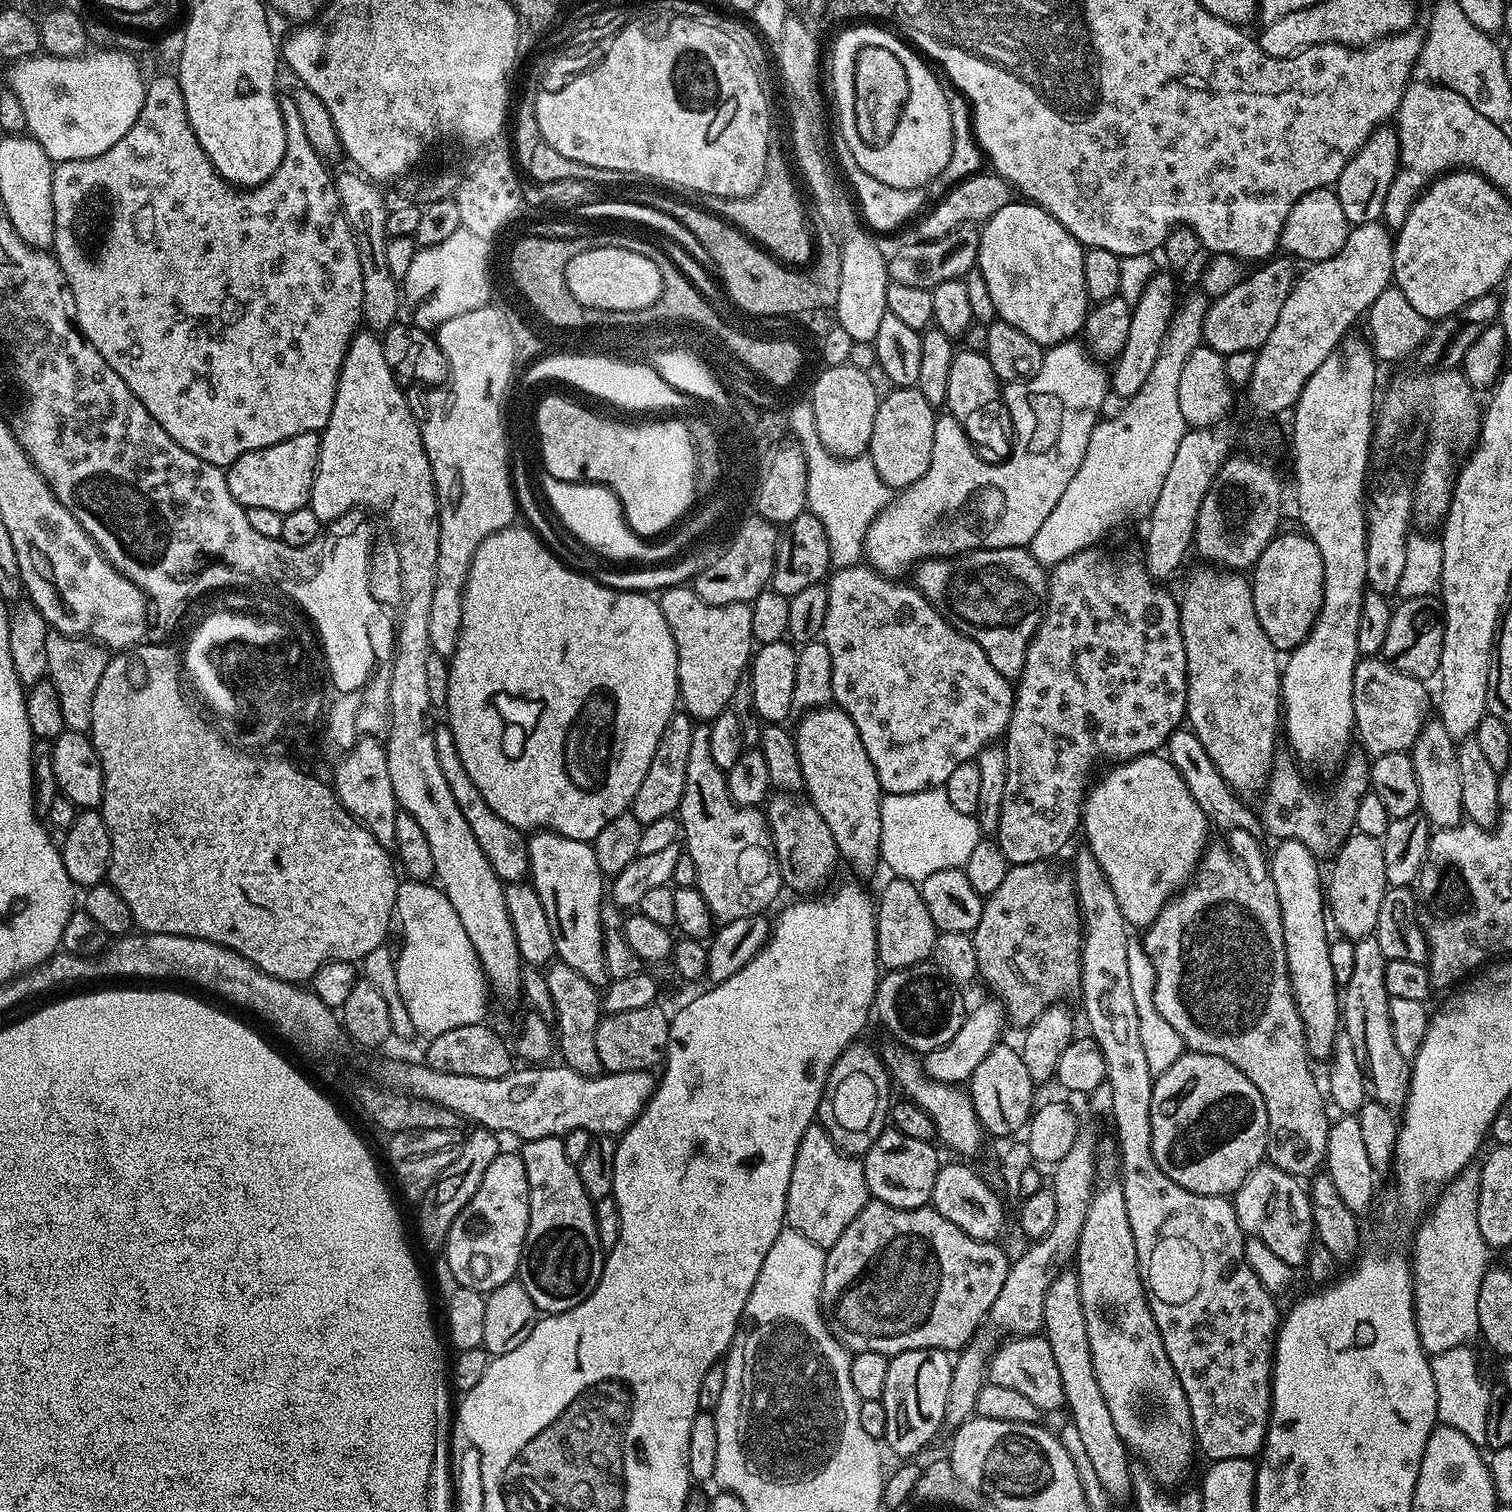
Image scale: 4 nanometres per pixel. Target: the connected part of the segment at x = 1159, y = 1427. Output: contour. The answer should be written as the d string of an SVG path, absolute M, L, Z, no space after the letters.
M1119 1179L1104 1180L1101 1184L1099 1181L1095 1185L1076 1247L1074 1271L1080 1283L1082 1314L1086 1320L1090 1358L1094 1362L1094 1378L1098 1378L1098 1390L1102 1390L1102 1398L1106 1398L1114 1430L1118 1430L1118 1438L1133 1457L1141 1456L1148 1463L1147 1471L1161 1485L1176 1484L1192 1464L1192 1448L1194 1452L1197 1447L1196 1434L1192 1431L1190 1406L1186 1402L1182 1382L1178 1382L1178 1374L1174 1374L1174 1366L1170 1366L1166 1346L1162 1346L1162 1334L1152 1317L1148 1297L1144 1295L1134 1234L1130 1230L1130 1218L1126 1218L1124 1186Z

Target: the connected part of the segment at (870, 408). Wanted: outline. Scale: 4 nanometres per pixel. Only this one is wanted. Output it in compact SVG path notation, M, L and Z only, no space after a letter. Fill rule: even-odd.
M833 364L823 369L825 372L812 384L810 403L814 410L814 426L818 430L818 438L826 450L836 456L850 457L865 455L870 446L870 434L874 434L874 414L880 405L880 396L872 385L872 376L858 370L853 364Z

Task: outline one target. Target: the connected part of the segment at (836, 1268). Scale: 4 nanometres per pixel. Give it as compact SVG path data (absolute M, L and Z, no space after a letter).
M869 1199L858 1214L858 1218L854 1218L854 1222L850 1222L850 1226L846 1226L846 1230L838 1238L838 1242L834 1242L834 1246L827 1249L828 1257L820 1287L820 1311L824 1314L824 1323L827 1324L832 1337L853 1354L874 1350L878 1354L891 1358L900 1352L922 1350L923 1348L937 1348L949 1354L959 1353L960 1349L981 1331L980 1323L985 1323L988 1311L994 1306L994 1298L998 1298L998 1293L1002 1290L1002 1282L1006 1282L1010 1256L1007 1256L998 1245L999 1243L996 1242L970 1238L970 1234L958 1230L958 1226L954 1226L954 1222L942 1218L942 1214L938 1214L938 1210L931 1206L895 1208L881 1200Z

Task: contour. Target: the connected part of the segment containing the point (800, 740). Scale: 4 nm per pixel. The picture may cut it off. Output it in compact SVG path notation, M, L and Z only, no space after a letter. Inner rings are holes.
M835 706L814 708L811 712L803 713L799 720L800 725L794 728L794 739L804 779L803 791L818 810L818 814L822 814L826 826L830 826L830 834L834 834L834 842L840 851L840 860L844 862L848 860L849 866L858 875L868 876L876 867L879 869L882 864L880 859L882 789L878 782L878 774L874 770L874 762L870 762L870 754L866 754L866 746L862 746L862 738L858 738L858 726L850 722L850 718L842 709Z

